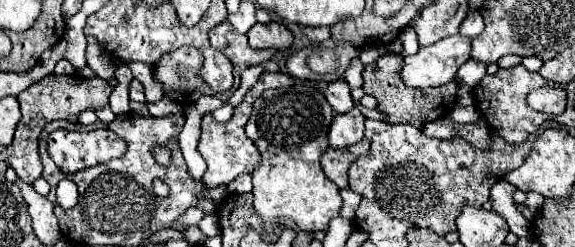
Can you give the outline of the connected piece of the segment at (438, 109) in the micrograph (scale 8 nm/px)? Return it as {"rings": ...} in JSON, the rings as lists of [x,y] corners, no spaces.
{"rings":[[[384,54],[384,58],[378,58],[372,64],[372,68],[366,66],[362,76],[364,76],[364,92],[378,100],[378,110],[386,114],[386,122],[390,124],[412,124],[416,128],[422,128],[428,122],[448,116],[456,106],[456,84],[454,82],[434,88],[434,90],[420,90],[420,88],[404,86],[396,56]]]}

